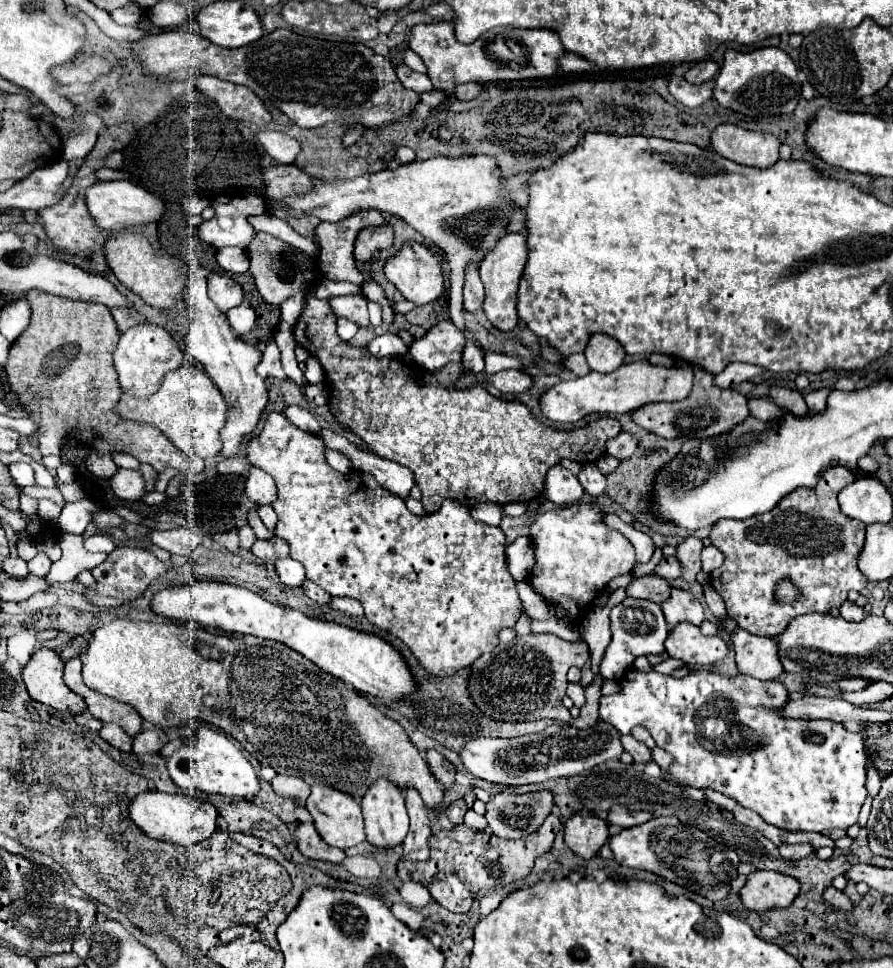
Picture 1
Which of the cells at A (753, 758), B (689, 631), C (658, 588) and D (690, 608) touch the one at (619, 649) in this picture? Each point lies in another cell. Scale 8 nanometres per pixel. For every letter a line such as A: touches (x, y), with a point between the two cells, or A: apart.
A: touches (625, 674)
B: touches (665, 639)
C: touches (644, 599)
D: touches (664, 617)

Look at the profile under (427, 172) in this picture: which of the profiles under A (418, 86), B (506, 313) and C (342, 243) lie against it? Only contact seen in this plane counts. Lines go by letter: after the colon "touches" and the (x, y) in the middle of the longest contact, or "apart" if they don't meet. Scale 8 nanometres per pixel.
A: apart
B: touches (492, 249)
C: touches (351, 213)

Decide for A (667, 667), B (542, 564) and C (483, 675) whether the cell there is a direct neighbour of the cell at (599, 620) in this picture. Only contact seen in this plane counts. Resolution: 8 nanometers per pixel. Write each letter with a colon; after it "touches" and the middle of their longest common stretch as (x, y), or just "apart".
A: apart
B: touches (586, 611)
C: touches (587, 646)

